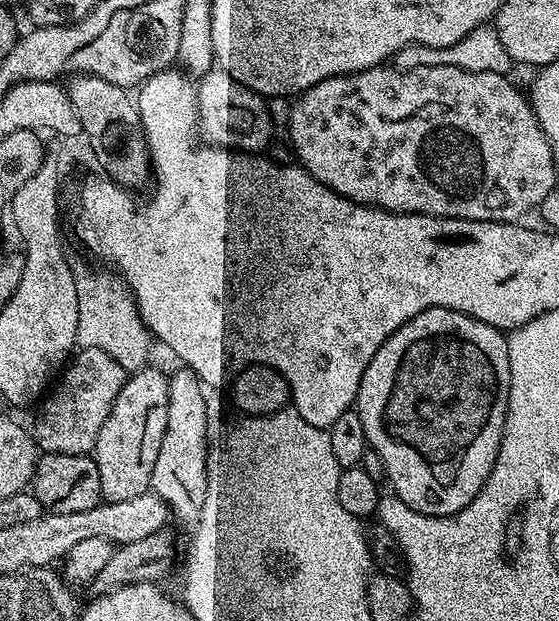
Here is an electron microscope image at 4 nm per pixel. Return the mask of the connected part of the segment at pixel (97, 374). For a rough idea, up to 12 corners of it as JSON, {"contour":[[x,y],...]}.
{"contour":[[77,349],[30,426],[45,454],[91,455],[126,368]]}

